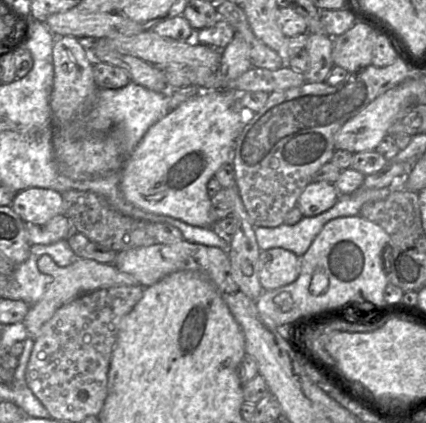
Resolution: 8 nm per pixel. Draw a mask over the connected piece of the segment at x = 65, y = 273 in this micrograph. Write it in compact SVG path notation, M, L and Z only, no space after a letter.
M42 255L37 260L37 267L41 273L51 275L54 280L40 300L30 306L23 320L29 337L32 338L36 338L39 335L41 327L52 318L59 308L76 297L108 287L138 285L138 281L134 276L120 271L114 264L99 263L91 259L78 258L74 263L68 266L59 267L50 256Z

